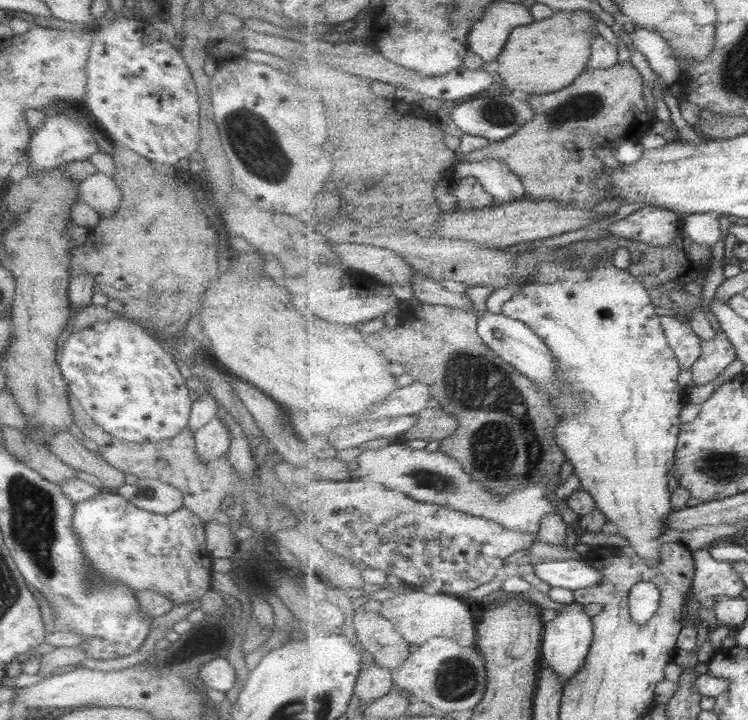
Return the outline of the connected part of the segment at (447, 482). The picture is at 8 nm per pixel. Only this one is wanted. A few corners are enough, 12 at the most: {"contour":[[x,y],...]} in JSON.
{"contour":[[362,449],[353,481],[537,534],[582,488],[569,469],[499,495],[443,451]]}

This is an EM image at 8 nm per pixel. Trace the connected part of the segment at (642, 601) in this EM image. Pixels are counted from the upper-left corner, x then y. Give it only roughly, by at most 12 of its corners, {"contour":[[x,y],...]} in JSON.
{"contour":[[651,582],[629,590],[631,620],[643,626],[660,606]]}

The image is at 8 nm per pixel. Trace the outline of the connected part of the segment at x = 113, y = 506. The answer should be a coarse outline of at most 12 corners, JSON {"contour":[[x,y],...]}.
{"contour":[[117,493],[73,504],[102,576],[185,605],[211,588],[205,523]]}

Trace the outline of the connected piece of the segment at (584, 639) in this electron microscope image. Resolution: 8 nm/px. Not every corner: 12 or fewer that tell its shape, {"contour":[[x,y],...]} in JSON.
{"contour":[[577,602],[545,624],[541,656],[565,684],[595,640]]}

